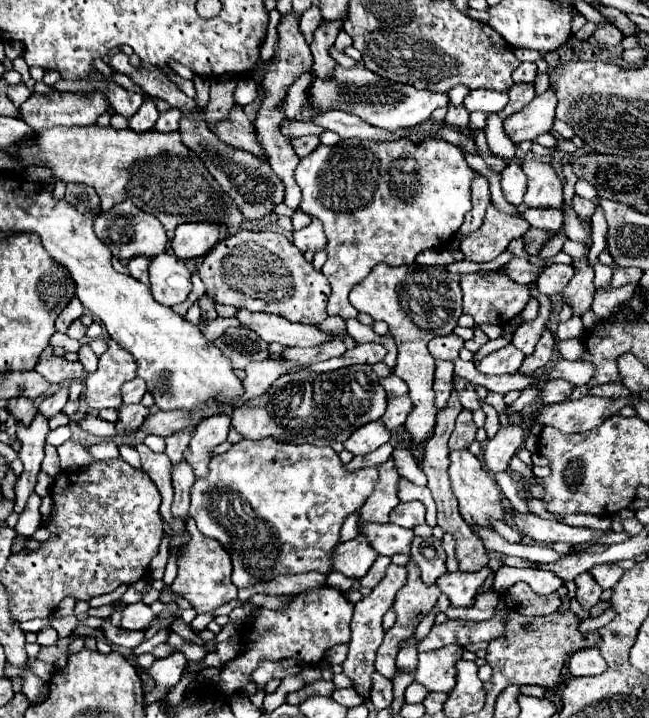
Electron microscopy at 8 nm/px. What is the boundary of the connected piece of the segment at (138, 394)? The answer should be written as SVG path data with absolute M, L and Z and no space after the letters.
M139 377L127 381L127 383L121 387L123 403L139 403L141 397L145 395L145 391L147 391L147 387L145 387L145 383L143 383Z

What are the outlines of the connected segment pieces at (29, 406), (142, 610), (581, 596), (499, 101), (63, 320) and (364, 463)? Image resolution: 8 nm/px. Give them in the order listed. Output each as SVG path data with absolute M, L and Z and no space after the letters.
M13 397L13 399L9 399L9 411L13 411L15 419L23 421L25 425L29 425L37 415L35 403L29 397Z
M139 601L139 603L127 605L123 609L123 623L121 623L121 627L129 629L129 631L143 631L153 619L155 619L153 611L145 603Z
M589 571L577 575L575 579L575 585L577 585L577 601L585 607L585 609L591 609L593 605L599 603L599 597L603 593L603 589L599 587L599 583L593 579L593 575Z
M471 91L465 97L465 109L469 113L475 113L475 111L499 113L505 107L505 103L507 103L507 93L495 93L495 91Z
M73 297L73 299L67 303L67 307L61 311L61 315L57 317L55 329L57 329L57 331L61 331L61 333L65 333L65 331L67 331L67 327L69 327L75 319L79 319L81 315L83 315L81 301L79 301L77 297Z
M367 453L367 455L357 455L353 461L345 467L349 469L359 469L359 467L369 467L369 465L381 465L391 457L391 453Z

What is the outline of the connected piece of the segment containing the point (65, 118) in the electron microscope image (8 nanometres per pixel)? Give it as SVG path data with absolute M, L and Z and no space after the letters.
M93 91L93 95L97 95L97 99L81 99L81 93L31 95L21 105L21 119L33 129L95 125L97 117L109 107L109 101L97 91Z

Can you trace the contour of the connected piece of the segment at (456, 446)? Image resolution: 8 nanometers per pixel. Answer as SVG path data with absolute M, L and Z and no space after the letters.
M463 409L457 417L457 423L455 423L455 429L451 433L451 439L449 439L449 451L461 451L461 449L467 449L473 441L475 441L475 433L477 433L477 427L471 419L471 411Z

